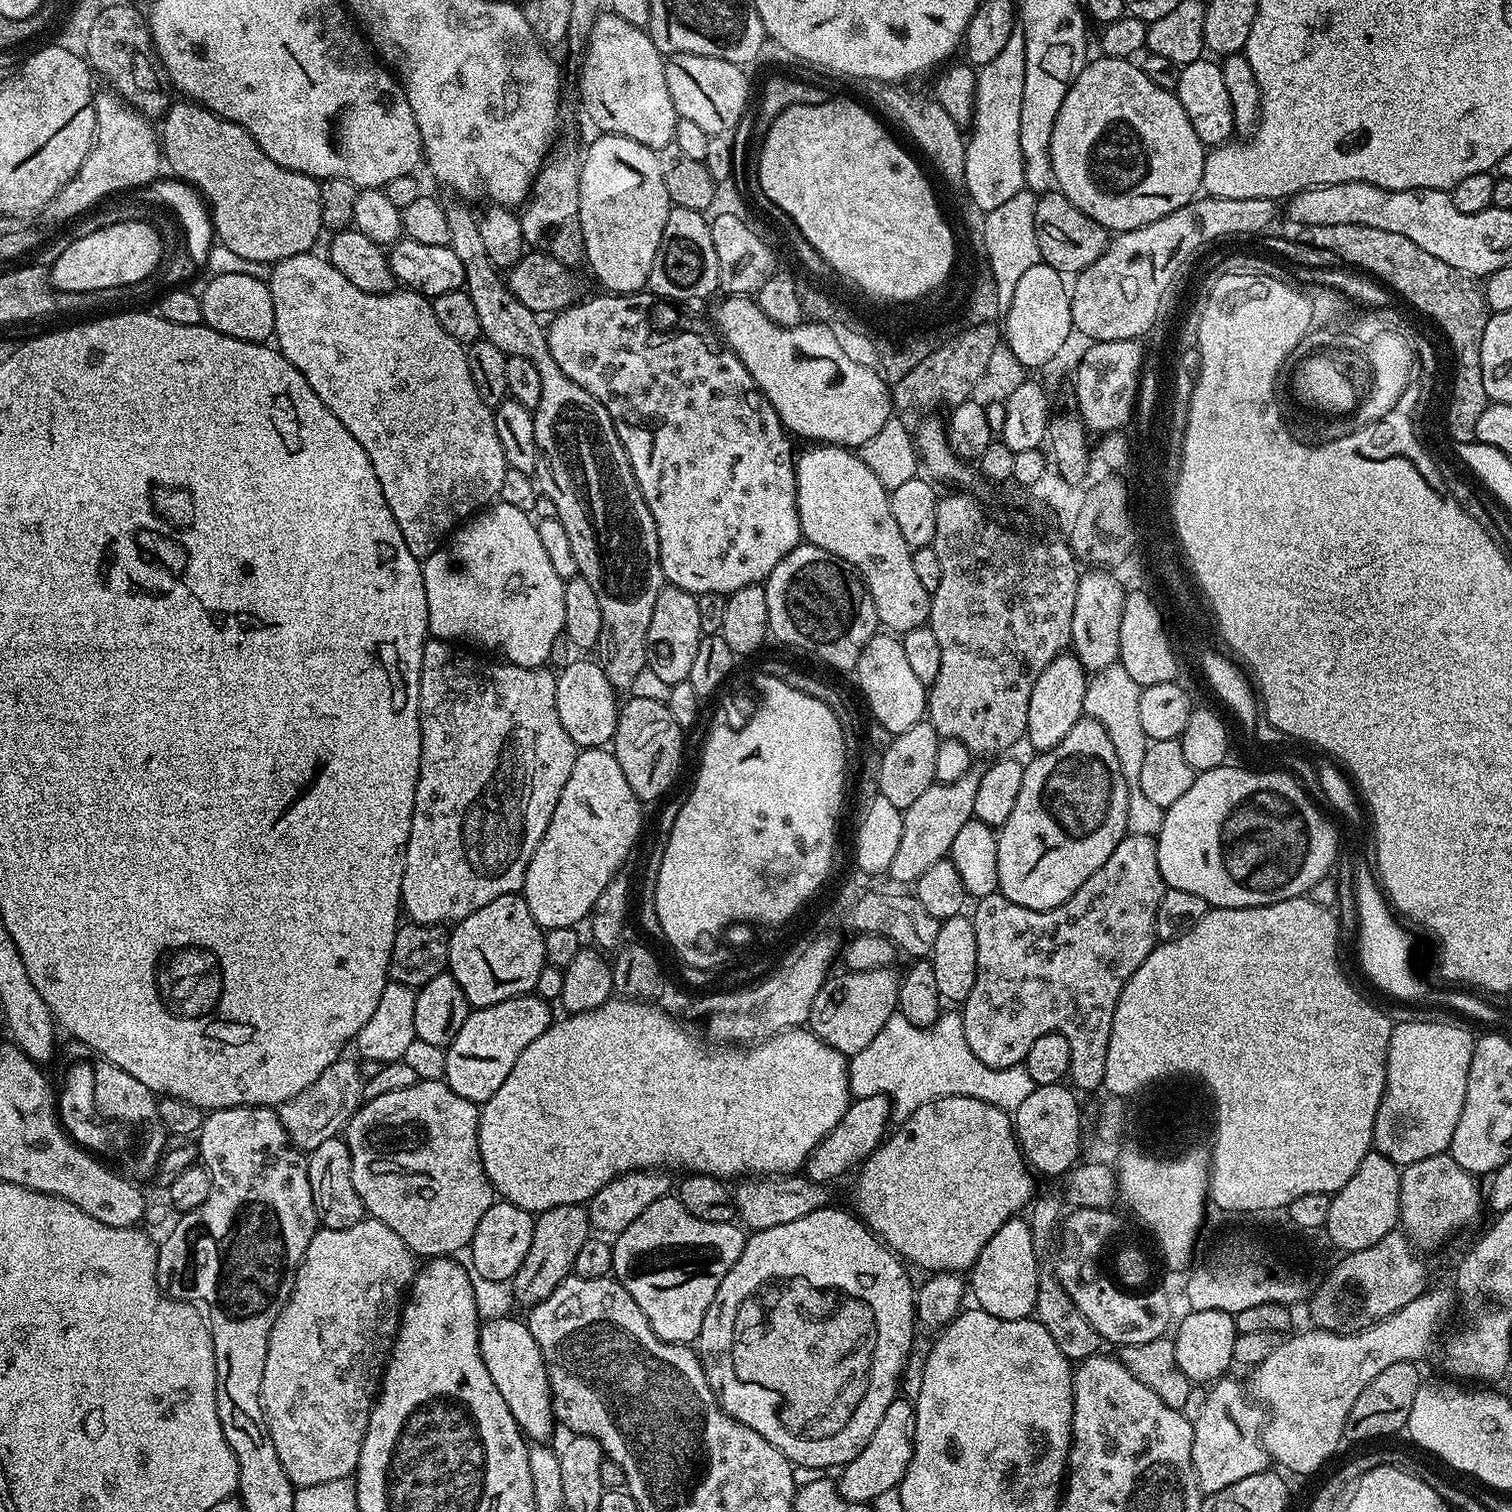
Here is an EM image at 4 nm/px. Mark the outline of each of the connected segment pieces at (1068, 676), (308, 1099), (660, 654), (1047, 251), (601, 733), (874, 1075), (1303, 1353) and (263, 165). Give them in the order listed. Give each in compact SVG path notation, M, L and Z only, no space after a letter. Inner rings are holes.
M1074 654L1055 656L1050 666L1038 674L1038 682L1034 682L1034 690L1030 694L1030 710L1026 714L1026 740L1033 744L1036 752L1045 752L1058 746L1058 742L1062 742L1062 738L1074 730L1076 723L1084 716L1088 681L1080 659Z
M349 1058L335 1060L302 1094L294 1094L285 1104L279 1105L280 1121L292 1140L292 1146L307 1154L313 1152L326 1138L340 1136L347 1129L348 1119L358 1111L365 1099L364 1080L360 1068Z
M664 587L658 594L658 602L654 602L654 614L650 618L647 667L652 668L662 682L670 685L687 680L701 635L697 597L681 588Z
M1059 190L1045 192L1037 199L1034 210L1034 233L1043 263L1062 274L1075 274L1086 270L1106 251L1110 243L1110 233L1094 218L1082 214Z
M595 659L592 660L576 660L564 669L559 669L556 677L558 718L562 721L566 734L570 734L580 750L611 745L620 717L617 689L612 687L610 678L606 678L603 667Z
M948 1011L927 1028L914 1026L899 1014L890 1017L870 1046L849 1059L849 1093L853 1097L882 1094L891 1100L892 1111L900 1118L914 1114L918 1106L940 1096L969 1096L1005 1110L1022 1106L1037 1087L1030 1074L1022 1066L991 1068L986 1062L978 1062L974 1050L966 1046L963 1015Z
M1434 1288L1360 1332L1338 1334L1313 1327L1312 1332L1301 1336L1289 1335L1281 1339L1278 1350L1266 1362L1251 1369L1251 1395L1266 1409L1262 1446L1285 1473L1308 1476L1318 1471L1335 1454L1340 1439L1345 1439L1346 1418L1354 1402L1358 1402L1358 1394L1386 1366L1394 1366L1394 1362L1420 1362L1431 1350L1444 1319L1452 1312L1451 1294L1444 1288Z
M187 98L173 103L164 113L158 128L158 139L162 149L162 160L175 179L192 185L204 198L211 213L215 228L215 239L225 244L234 254L250 258L250 262L266 265L277 264L279 260L294 258L294 254L312 252L316 239L322 233L322 210L320 209L320 185L315 176L307 176L294 170L286 170L266 158L266 154L250 138L242 126L216 116L209 108L203 108Z

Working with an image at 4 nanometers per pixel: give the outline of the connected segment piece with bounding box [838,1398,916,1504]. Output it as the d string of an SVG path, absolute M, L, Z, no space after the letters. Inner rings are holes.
M897 1398L886 1406L886 1414L878 1421L874 1435L870 1442L862 1446L862 1454L854 1458L849 1464L843 1465L839 1473L838 1487L842 1498L850 1502L862 1502L871 1504L878 1498L878 1494L886 1494L886 1490L900 1487L900 1479L906 1474L912 1457L912 1443L914 1442L914 1430L916 1429L916 1410L911 1403L903 1398Z

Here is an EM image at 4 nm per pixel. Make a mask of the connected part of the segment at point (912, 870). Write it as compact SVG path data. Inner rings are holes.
M971 770L958 778L952 784L934 783L919 796L913 804L903 809L902 838L898 841L898 851L894 853L894 862L890 862L886 876L893 880L893 885L915 885L916 879L934 862L945 859L954 846L954 838L958 830L973 819L974 798L978 795L980 772Z

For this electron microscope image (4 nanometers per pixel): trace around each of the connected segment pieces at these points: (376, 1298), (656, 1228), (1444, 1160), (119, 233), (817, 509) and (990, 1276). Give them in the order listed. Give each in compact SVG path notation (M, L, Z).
M365 1218L346 1230L330 1230L321 1227L310 1238L310 1246L306 1246L306 1254L296 1271L294 1290L278 1318L274 1322L274 1330L270 1330L268 1349L266 1350L266 1370L262 1370L262 1390L260 1401L264 1407L264 1417L270 1430L270 1438L274 1438L274 1450L278 1450L278 1458L290 1478L290 1482L297 1489L317 1486L319 1483L332 1482L334 1479L346 1479L355 1473L358 1458L362 1450L362 1438L366 1434L368 1419L372 1413L372 1405L380 1391L380 1382L384 1375L384 1365L392 1354L392 1343L396 1341L396 1331L400 1328L400 1309L409 1291L412 1277L418 1271L418 1264L414 1253L386 1226L381 1220Z
M675 1195L663 1196L654 1206L646 1206L626 1230L622 1230L611 1241L612 1271L611 1275L638 1302L642 1314L650 1322L654 1334L668 1344L691 1345L699 1341L702 1330L702 1318L706 1318L706 1310L710 1302L714 1302L714 1294L718 1294L718 1286L722 1286L722 1278L730 1274L734 1262L744 1249L746 1232L739 1223L702 1222L702 1218L694 1218L680 1205Z
M1450 1154L1422 1158L1422 1162L1407 1165L1400 1174L1399 1227L1406 1233L1408 1239L1419 1245L1421 1249L1438 1247L1447 1236L1454 1235L1459 1228L1464 1228L1479 1218L1480 1204L1482 1208L1482 1188L1476 1185L1476 1180L1477 1177L1462 1170L1462 1166L1458 1166L1458 1162L1454 1162Z
M147 219L118 221L116 225L95 230L70 242L66 250L50 264L52 287L59 292L89 292L142 282L160 264L160 236Z
M820 444L808 446L804 453L796 456L796 505L801 537L807 543L834 554L839 560L845 560L863 580L874 602L877 621L883 627L885 624L889 633L903 634L928 624L932 598L926 586L922 586L922 581L916 577L912 561L914 550L906 538L902 538L898 522L894 522L889 495L889 490L855 451L834 444Z
M1024 1218L1007 1220L1002 1230L982 1246L982 1254L978 1254L970 1269L971 1299L973 1296L978 1307L986 1314L994 1314L994 1318L1027 1320L1036 1310L1042 1269L1036 1265L1036 1244L1032 1241L1034 1229L1027 1219L1020 1219Z

